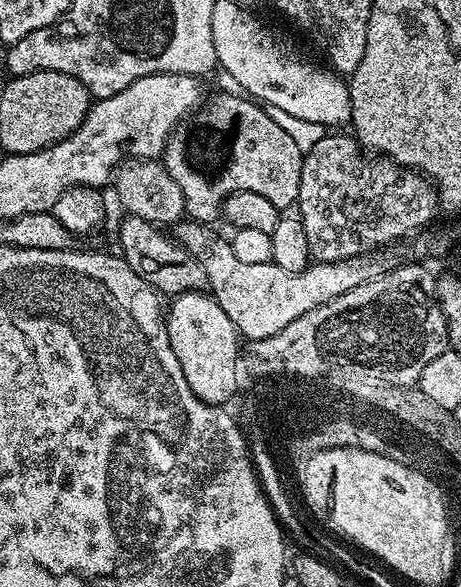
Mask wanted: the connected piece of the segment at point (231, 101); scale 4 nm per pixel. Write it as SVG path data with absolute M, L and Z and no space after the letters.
M218 93L211 99L211 101L209 98L204 105L206 113L202 113L203 111L195 112L192 117L194 125L190 125L191 123L177 125L177 127L171 131L170 138L166 144L166 149L162 152L160 158L161 163L165 165L168 173L172 175L172 178L176 179L177 186L180 187L181 194L184 195L184 203L186 204L185 216L187 218L203 223L214 223L214 220L217 222L222 211L223 203L228 199L228 195L232 195L236 191L256 191L256 195L264 195L264 199L269 199L280 211L289 210L286 208L288 208L289 205L291 208L291 206L293 206L298 200L300 175L302 174L302 158L304 153L300 148L296 147L295 140L293 140L291 136L289 136L287 132L285 132L284 129L271 118L271 116L265 114L263 106L259 104L257 100L251 99L246 95L238 96L242 97L233 97L230 93Z

